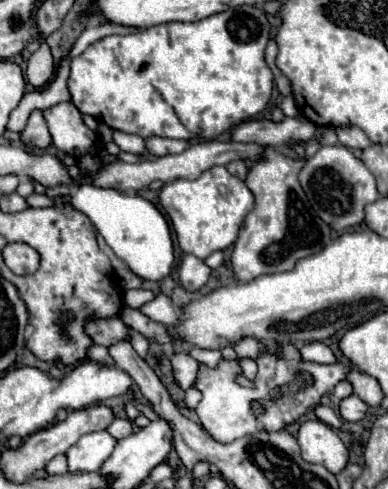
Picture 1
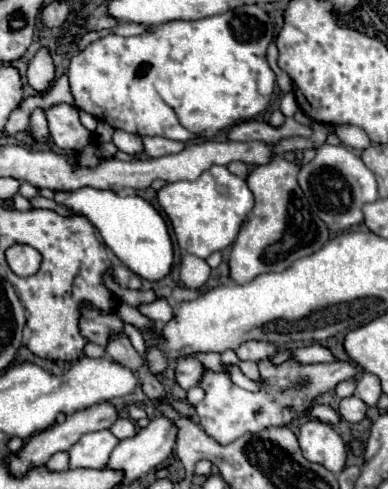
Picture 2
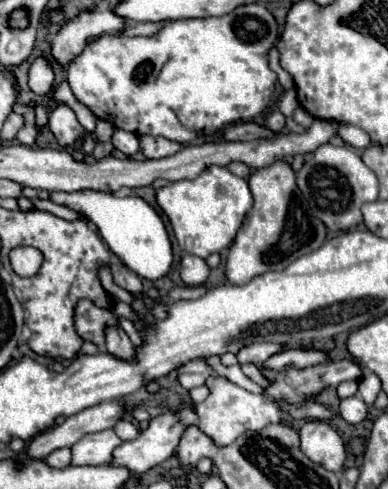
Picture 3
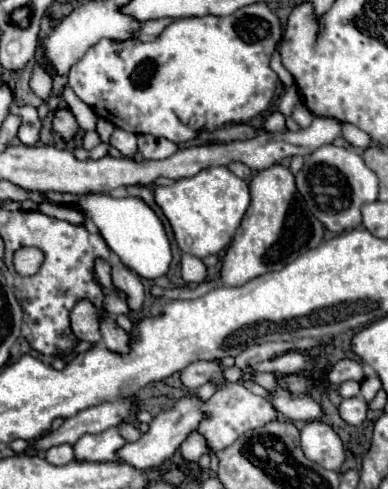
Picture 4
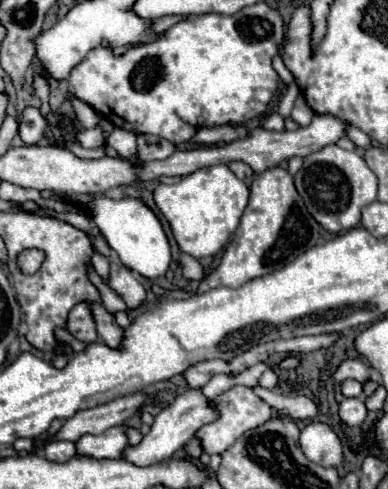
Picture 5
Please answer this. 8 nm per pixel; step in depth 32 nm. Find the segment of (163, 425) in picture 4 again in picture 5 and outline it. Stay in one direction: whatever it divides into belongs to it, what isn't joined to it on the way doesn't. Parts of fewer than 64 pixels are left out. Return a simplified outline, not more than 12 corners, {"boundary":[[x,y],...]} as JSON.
{"boundary":[[200,390],[164,408],[122,458],[136,466],[168,460],[216,418]]}

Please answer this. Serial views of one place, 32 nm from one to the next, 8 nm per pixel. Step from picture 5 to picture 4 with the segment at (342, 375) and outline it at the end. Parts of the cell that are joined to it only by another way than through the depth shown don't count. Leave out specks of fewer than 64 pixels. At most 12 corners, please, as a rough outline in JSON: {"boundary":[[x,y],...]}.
{"boundary":[[340,360],[326,372],[328,384],[362,382],[366,370],[358,360]]}

